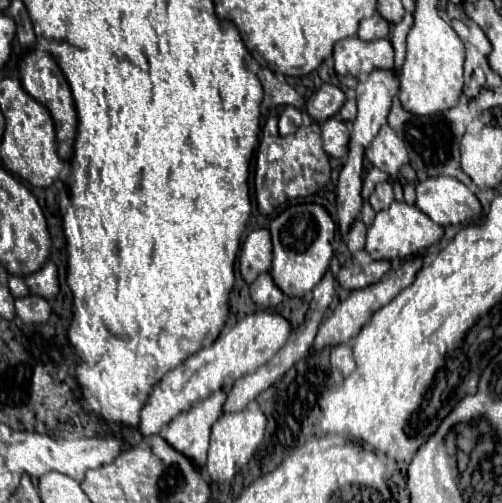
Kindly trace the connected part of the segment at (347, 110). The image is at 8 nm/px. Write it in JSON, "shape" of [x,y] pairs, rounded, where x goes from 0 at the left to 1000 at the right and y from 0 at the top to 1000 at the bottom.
{"shape":[[[693,193],[693,201],[681,209],[681,217],[677,217],[677,233],[685,237],[685,241],[705,241],[705,233],[709,233],[709,201],[705,201],[705,193]]]}

